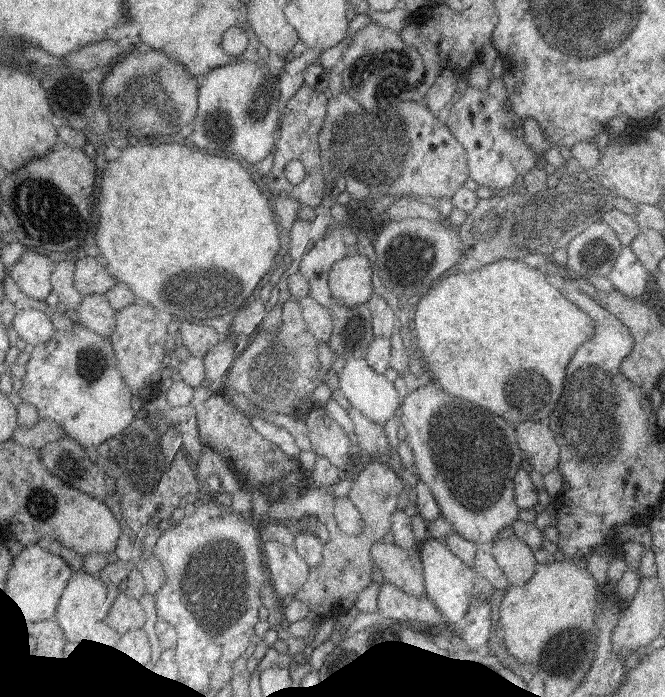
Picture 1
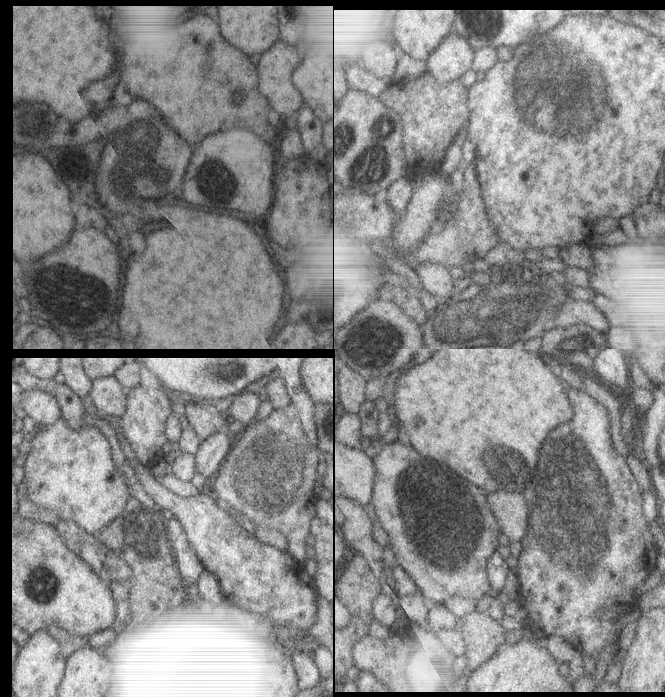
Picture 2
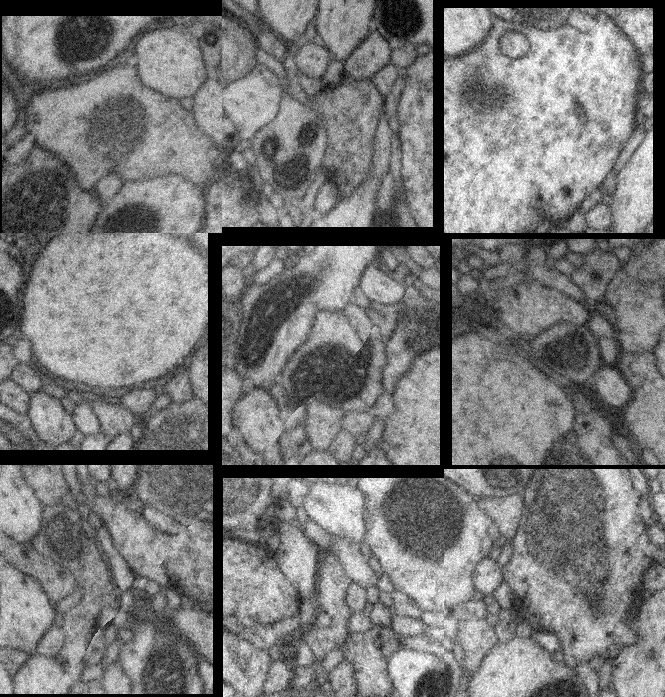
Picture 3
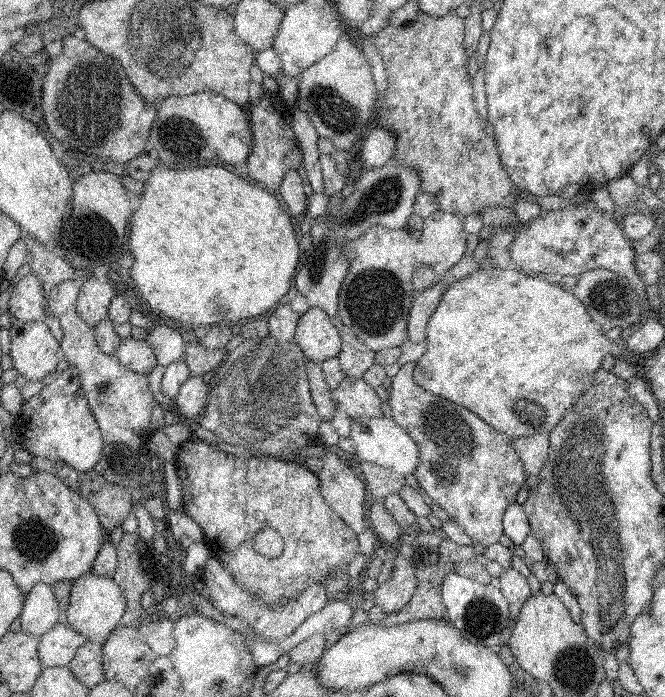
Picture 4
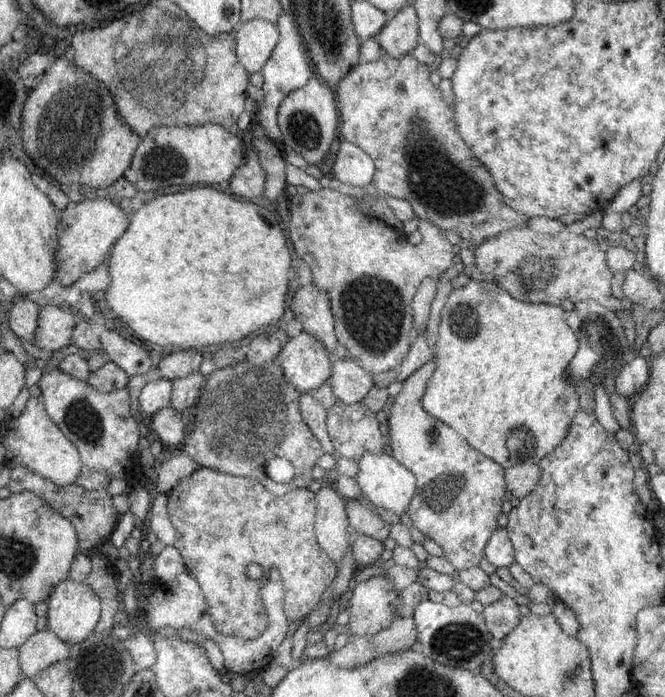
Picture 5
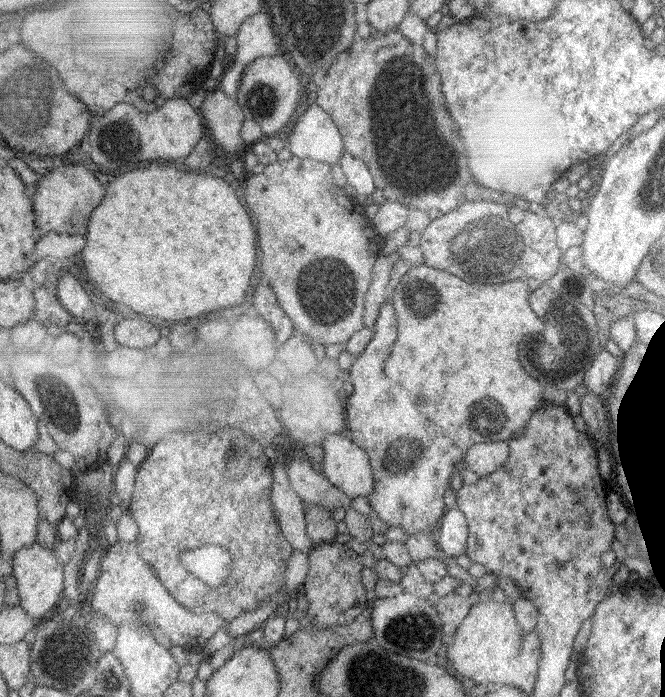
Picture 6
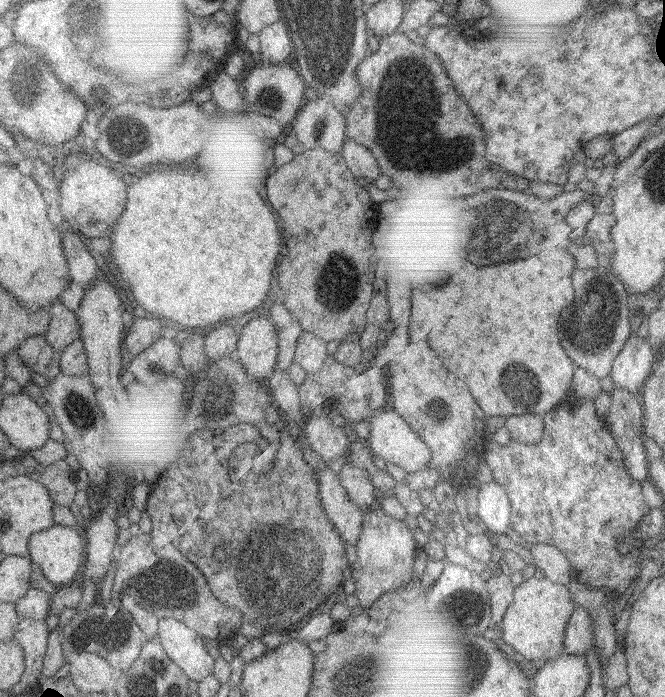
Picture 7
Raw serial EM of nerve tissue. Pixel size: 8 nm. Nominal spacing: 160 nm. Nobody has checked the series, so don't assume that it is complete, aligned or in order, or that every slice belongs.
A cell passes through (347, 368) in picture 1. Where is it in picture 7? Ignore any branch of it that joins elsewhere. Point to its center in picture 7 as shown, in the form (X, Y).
(391, 437)

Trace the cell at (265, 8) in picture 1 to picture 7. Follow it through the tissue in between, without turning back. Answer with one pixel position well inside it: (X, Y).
(260, 6)

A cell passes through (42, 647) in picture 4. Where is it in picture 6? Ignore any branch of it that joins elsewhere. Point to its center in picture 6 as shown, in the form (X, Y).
(12, 624)

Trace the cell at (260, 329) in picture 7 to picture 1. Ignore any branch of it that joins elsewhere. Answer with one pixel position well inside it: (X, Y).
(350, 282)

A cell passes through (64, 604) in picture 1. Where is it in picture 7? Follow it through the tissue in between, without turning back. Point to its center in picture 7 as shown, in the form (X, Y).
(59, 551)

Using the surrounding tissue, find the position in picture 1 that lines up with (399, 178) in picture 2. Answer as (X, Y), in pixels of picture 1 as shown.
(422, 90)

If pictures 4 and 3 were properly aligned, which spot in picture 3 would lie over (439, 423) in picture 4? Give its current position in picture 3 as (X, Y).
(412, 493)

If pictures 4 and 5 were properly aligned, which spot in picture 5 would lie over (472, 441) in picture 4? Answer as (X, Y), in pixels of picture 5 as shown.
(461, 470)

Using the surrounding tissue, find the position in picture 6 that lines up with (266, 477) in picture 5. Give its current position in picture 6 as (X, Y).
(223, 448)

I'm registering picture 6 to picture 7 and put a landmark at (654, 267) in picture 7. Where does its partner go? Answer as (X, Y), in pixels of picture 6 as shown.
(620, 299)

